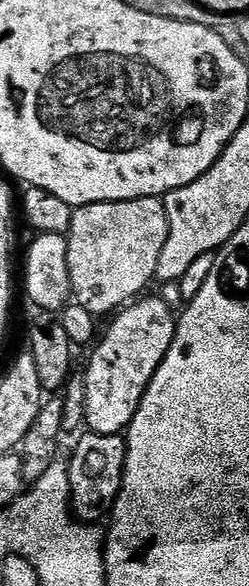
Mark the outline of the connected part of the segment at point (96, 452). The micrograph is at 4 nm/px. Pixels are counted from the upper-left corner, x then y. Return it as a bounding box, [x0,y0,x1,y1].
[67,431,128,525]

